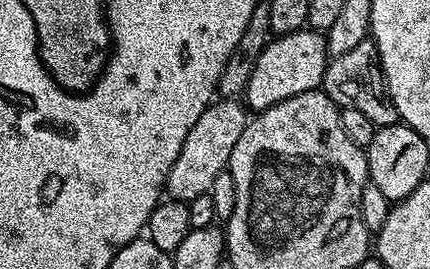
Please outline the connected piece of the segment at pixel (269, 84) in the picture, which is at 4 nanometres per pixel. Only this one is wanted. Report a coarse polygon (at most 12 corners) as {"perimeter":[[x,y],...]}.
{"perimeter":[[322,32],[270,38],[243,99],[253,113],[318,90]]}

